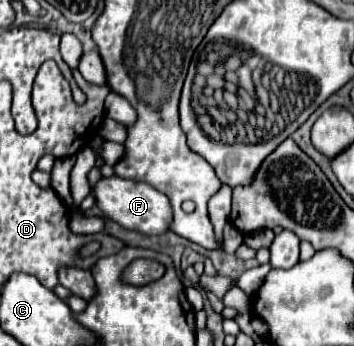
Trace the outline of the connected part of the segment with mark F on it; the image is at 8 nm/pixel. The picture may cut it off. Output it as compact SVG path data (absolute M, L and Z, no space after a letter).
M118 175L102 177L98 185L92 189L92 193L102 213L126 229L134 229L146 235L164 235L166 231L170 231L170 219L172 219L170 199L148 183L122 179Z

